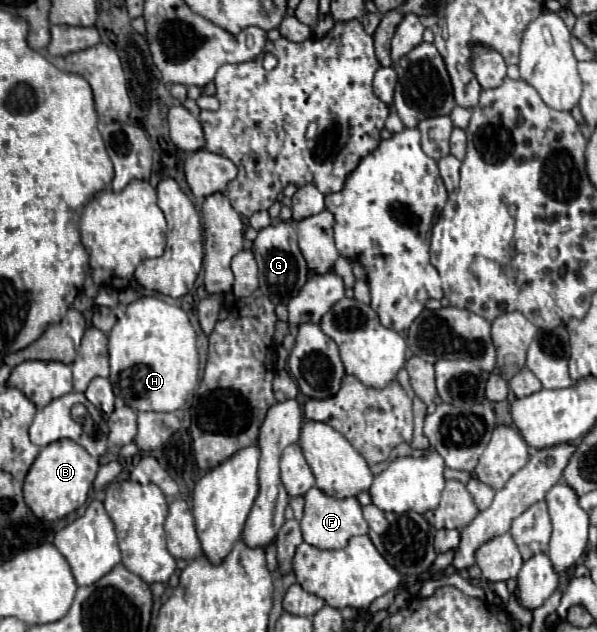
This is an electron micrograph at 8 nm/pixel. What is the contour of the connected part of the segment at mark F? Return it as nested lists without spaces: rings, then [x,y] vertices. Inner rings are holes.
[[[312,487],[306,495],[306,505],[304,505],[304,517],[300,521],[304,541],[318,547],[318,549],[342,549],[346,547],[348,539],[354,535],[366,535],[368,525],[362,517],[362,507],[356,497],[346,497],[346,499],[336,499],[326,493],[322,493],[318,487]]]

